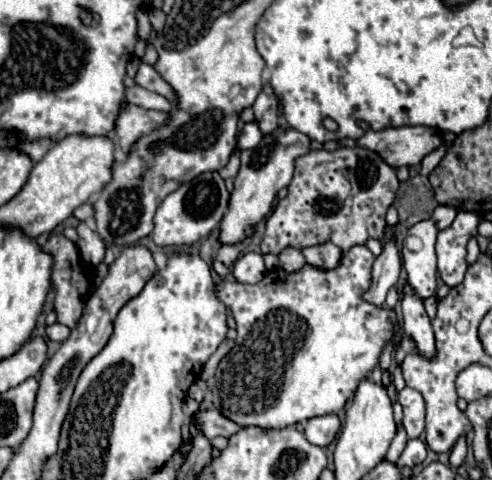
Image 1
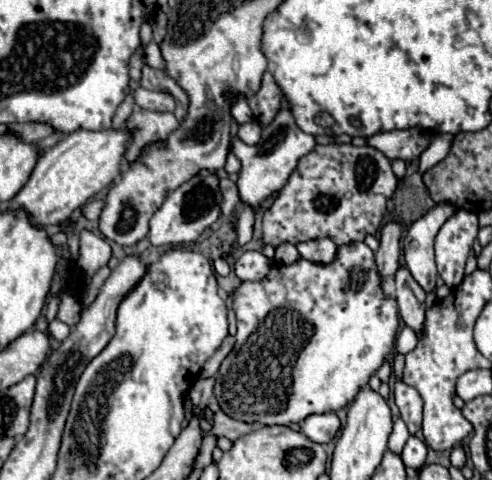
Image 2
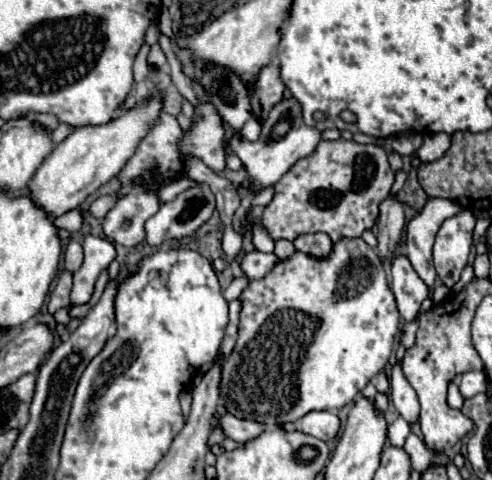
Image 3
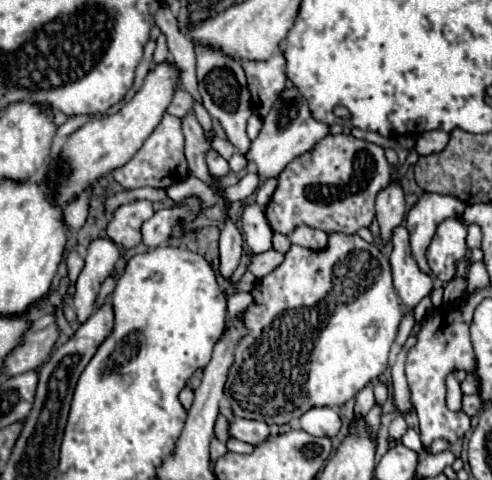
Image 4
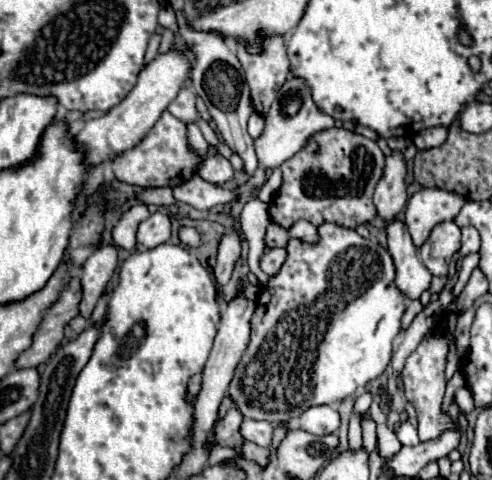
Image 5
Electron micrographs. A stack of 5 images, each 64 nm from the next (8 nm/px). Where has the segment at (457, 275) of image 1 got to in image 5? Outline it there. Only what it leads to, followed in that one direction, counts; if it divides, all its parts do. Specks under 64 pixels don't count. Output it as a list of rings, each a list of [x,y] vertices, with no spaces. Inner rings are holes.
[[[442,222],[432,230],[430,238],[420,248],[422,262],[432,276],[448,276],[448,264],[462,246],[460,238],[462,232],[454,222]]]

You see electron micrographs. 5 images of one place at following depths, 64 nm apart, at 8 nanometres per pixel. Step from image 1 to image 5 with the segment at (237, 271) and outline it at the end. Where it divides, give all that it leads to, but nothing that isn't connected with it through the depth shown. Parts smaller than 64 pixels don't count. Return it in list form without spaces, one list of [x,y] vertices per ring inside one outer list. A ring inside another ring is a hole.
[[[272,248],[272,250],[266,250],[260,258],[260,270],[268,276],[274,276],[280,266],[284,264],[286,260],[286,250],[284,248]]]

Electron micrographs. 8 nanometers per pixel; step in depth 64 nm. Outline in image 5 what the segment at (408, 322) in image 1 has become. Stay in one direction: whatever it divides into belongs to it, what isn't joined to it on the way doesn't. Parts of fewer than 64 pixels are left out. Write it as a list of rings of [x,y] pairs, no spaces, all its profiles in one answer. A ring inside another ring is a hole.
[[[394,220],[386,226],[388,232],[388,252],[396,266],[396,286],[410,298],[418,300],[424,290],[432,284],[432,274],[418,258],[418,248],[412,244],[408,228],[404,222]]]

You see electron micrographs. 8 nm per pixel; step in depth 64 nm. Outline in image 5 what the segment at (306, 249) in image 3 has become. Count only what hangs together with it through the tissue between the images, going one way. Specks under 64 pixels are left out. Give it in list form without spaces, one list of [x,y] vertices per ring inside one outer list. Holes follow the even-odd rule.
[[[298,220],[290,228],[290,238],[296,238],[296,240],[308,242],[308,244],[314,244],[314,242],[318,242],[318,230],[316,230],[316,226],[308,224],[306,220]]]

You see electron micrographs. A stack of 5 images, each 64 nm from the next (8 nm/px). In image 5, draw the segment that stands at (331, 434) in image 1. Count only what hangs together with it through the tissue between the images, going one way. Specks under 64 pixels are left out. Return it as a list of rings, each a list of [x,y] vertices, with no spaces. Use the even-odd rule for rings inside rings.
[[[312,406],[300,416],[300,426],[316,436],[334,434],[340,426],[340,416],[332,406]]]

